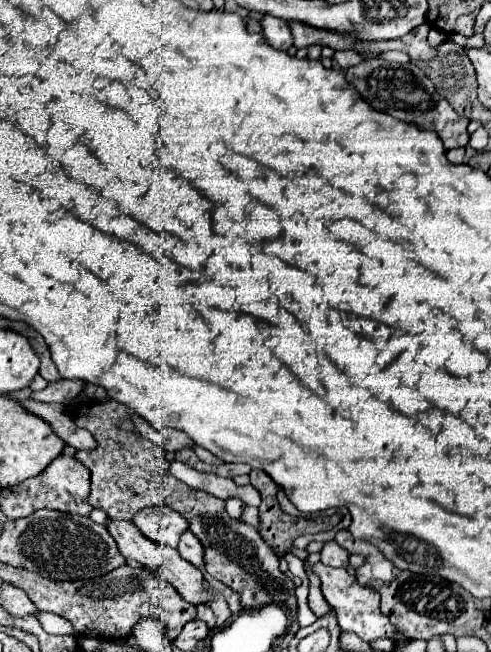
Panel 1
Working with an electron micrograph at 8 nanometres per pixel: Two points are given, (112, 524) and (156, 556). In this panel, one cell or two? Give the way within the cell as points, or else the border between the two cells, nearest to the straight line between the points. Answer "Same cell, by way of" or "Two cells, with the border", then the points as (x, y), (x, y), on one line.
Same cell, by way of (121, 526), (140, 542)

